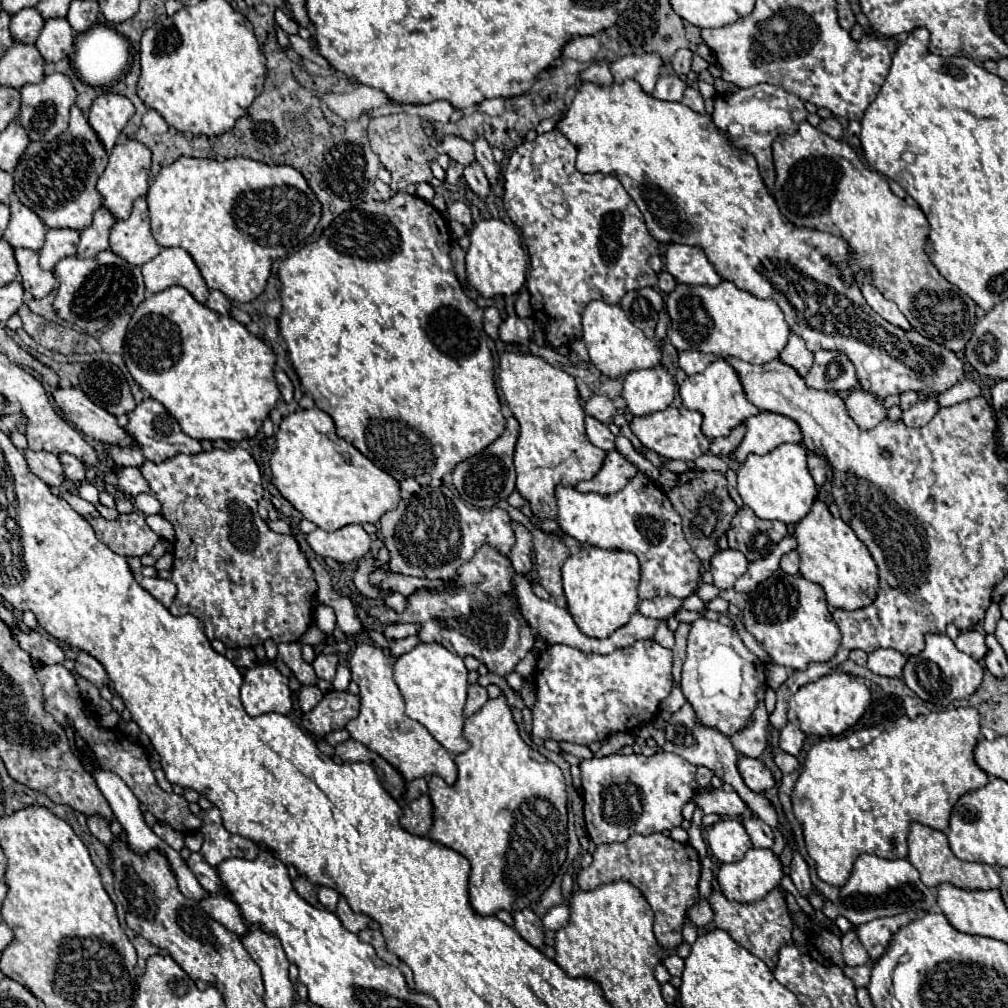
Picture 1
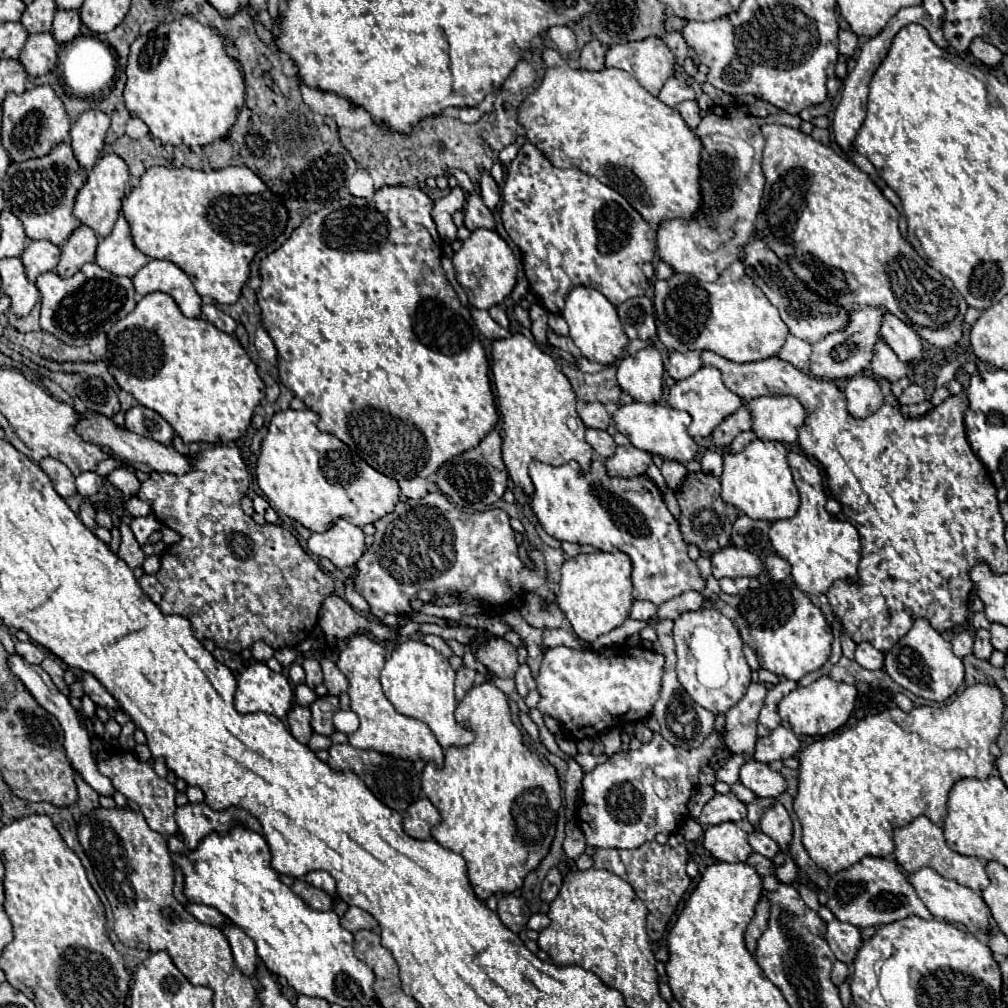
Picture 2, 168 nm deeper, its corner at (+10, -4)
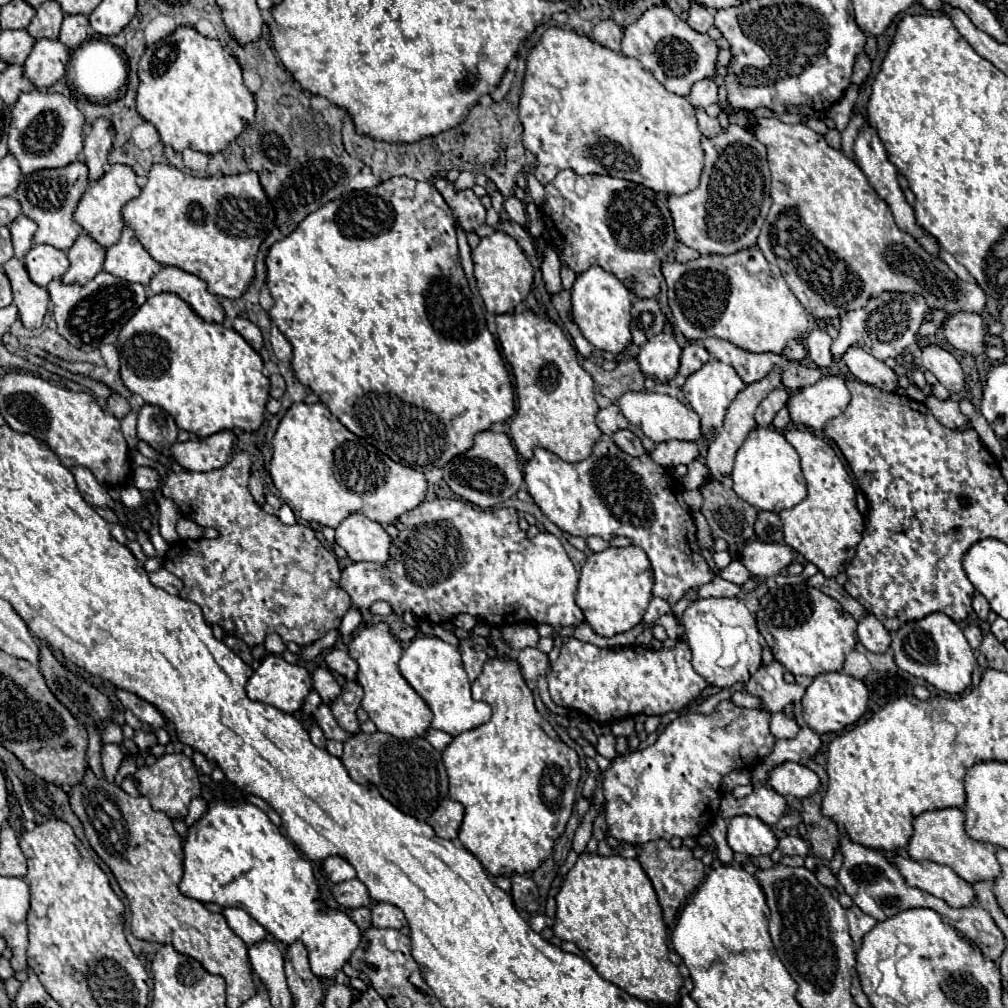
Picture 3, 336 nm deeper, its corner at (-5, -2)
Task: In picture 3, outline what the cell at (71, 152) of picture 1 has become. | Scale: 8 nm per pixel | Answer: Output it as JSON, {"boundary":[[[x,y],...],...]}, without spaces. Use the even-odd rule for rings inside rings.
{"boundary":[[[74,161],[72,165],[60,169],[40,169],[30,173],[28,177],[22,175],[20,185],[16,189],[16,199],[22,205],[22,215],[36,221],[38,231],[34,233],[36,243],[46,243],[56,249],[68,251],[76,237],[84,231],[76,221],[72,221],[72,213],[80,203],[80,197],[88,189],[88,167],[82,161]]]}

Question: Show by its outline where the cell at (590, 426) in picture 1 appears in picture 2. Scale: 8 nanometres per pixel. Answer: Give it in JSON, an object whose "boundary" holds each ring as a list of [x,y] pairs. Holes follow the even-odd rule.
{"boundary":[[[587,429],[585,431],[585,439],[587,443],[595,449],[595,453],[601,457],[601,459],[609,459],[615,455],[615,441],[613,437],[607,433],[607,431],[597,431],[597,429]]]}

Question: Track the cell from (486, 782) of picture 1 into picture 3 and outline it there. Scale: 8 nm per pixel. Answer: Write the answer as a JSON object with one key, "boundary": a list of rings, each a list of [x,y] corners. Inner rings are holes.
{"boundary":[[[492,659],[484,665],[480,677],[472,683],[472,697],[492,707],[492,719],[474,731],[454,737],[444,749],[442,761],[448,773],[450,797],[464,805],[464,821],[458,833],[460,843],[474,853],[492,877],[512,877],[512,873],[532,873],[552,853],[554,839],[566,829],[572,815],[580,765],[578,755],[566,747],[554,733],[542,729],[544,719],[538,715],[532,691],[526,687],[516,661]]]}

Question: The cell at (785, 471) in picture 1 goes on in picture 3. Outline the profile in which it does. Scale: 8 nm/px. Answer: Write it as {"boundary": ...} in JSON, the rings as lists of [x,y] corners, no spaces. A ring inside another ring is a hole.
{"boundary":[[[756,427],[748,433],[746,441],[736,453],[732,481],[734,493],[750,505],[758,507],[760,511],[780,513],[784,509],[792,509],[792,505],[798,505],[808,495],[796,449],[788,445],[782,433],[772,431],[768,427]]]}

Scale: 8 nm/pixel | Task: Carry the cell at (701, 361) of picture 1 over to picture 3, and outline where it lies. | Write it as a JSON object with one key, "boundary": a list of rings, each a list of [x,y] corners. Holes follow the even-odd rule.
{"boundary":[[[690,343],[682,349],[682,357],[680,357],[680,375],[690,377],[692,373],[696,373],[704,363],[710,361],[710,353],[704,349],[702,343]]]}

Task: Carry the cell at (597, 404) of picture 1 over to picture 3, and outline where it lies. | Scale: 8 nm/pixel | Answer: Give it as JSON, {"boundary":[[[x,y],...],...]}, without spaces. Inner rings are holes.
{"boundary":[[[608,405],[606,409],[600,409],[598,415],[596,415],[596,425],[600,427],[602,433],[606,435],[612,435],[614,431],[618,429],[626,429],[628,427],[628,421],[626,417],[620,413],[620,407],[618,405]]]}

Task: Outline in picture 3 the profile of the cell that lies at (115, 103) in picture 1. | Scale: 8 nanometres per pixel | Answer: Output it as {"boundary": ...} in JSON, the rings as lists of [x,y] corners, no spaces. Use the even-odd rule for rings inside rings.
{"boundary":[[[104,117],[96,119],[84,139],[84,163],[90,169],[90,181],[96,181],[102,177],[106,157],[112,149],[112,141],[114,141],[112,123]]]}

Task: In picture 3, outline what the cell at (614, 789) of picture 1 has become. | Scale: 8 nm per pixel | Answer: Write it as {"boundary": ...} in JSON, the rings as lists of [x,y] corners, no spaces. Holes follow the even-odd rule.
{"boundary":[[[722,701],[710,715],[690,713],[674,719],[654,745],[616,757],[604,777],[608,835],[632,845],[672,837],[698,837],[706,821],[718,815],[722,777],[734,769],[754,769],[772,751],[776,739],[772,737],[768,723],[770,715],[760,709],[740,709],[730,701]]]}

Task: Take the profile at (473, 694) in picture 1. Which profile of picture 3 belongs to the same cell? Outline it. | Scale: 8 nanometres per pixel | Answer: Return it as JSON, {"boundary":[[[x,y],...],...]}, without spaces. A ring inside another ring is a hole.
{"boundary":[[[460,641],[460,655],[462,655],[462,661],[464,661],[464,669],[468,673],[468,679],[470,683],[476,681],[476,677],[482,673],[482,667],[486,663],[486,653],[484,651],[474,651],[470,641]]]}

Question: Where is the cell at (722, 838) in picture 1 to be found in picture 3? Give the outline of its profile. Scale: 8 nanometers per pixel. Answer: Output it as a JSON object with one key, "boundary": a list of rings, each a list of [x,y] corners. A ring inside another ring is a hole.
{"boundary":[[[740,815],[732,817],[728,823],[728,845],[734,853],[744,853],[750,857],[770,855],[776,849],[776,835],[758,817]]]}

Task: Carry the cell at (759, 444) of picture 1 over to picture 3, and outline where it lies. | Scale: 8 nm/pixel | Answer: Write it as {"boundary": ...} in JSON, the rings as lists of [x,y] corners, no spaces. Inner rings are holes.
{"boundary":[[[830,375],[810,387],[792,393],[786,401],[790,421],[796,427],[820,431],[826,421],[844,413],[850,403],[850,393],[844,385],[844,377]]]}

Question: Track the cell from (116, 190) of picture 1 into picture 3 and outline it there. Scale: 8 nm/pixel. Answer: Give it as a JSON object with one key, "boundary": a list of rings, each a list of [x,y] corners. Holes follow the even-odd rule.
{"boundary":[[[108,165],[104,175],[90,183],[86,193],[80,199],[80,205],[74,211],[74,221],[84,227],[84,231],[94,237],[102,247],[110,247],[120,239],[120,233],[124,229],[124,217],[122,217],[122,207],[136,199],[140,195],[140,187],[136,185],[136,173],[128,165]]]}

